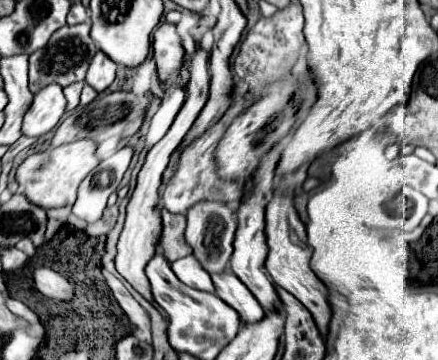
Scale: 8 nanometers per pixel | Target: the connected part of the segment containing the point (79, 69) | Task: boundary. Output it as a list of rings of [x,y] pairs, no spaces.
[[[87,23],[65,25],[57,29],[43,49],[29,55],[29,89],[37,93],[43,85],[49,85],[49,83],[59,83],[61,87],[67,87],[75,81],[85,81],[87,65],[95,53],[97,53],[97,47],[89,37]]]

